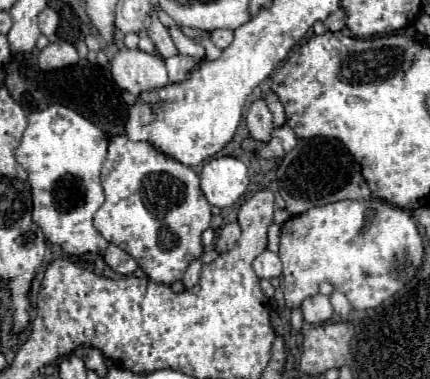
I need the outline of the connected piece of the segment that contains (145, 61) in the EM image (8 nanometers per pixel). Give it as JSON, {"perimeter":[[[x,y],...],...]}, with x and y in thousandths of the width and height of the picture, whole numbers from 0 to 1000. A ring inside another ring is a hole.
{"perimeter":[[[279,132],[265,148],[256,185],[265,216],[312,253],[349,243],[349,232],[377,232],[377,222],[391,222],[381,164],[367,148],[340,142],[330,132]]]}

